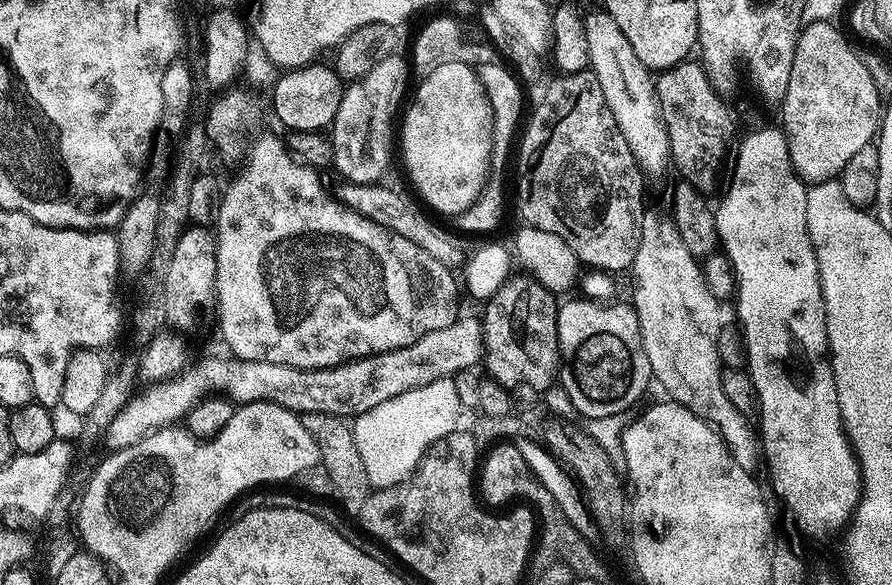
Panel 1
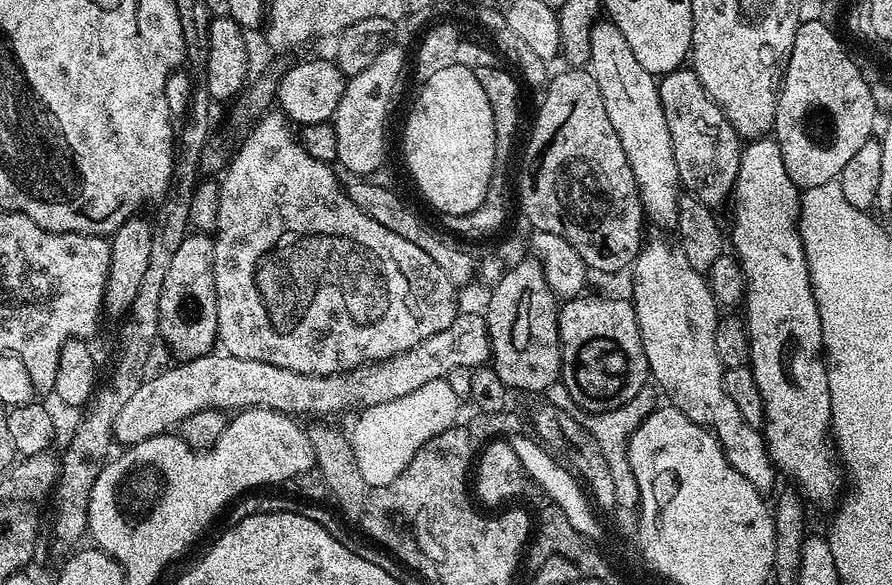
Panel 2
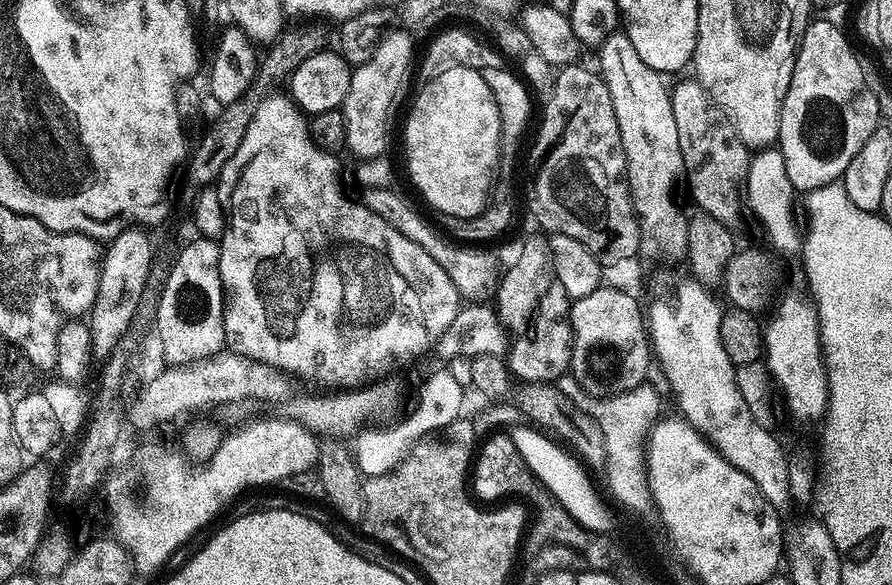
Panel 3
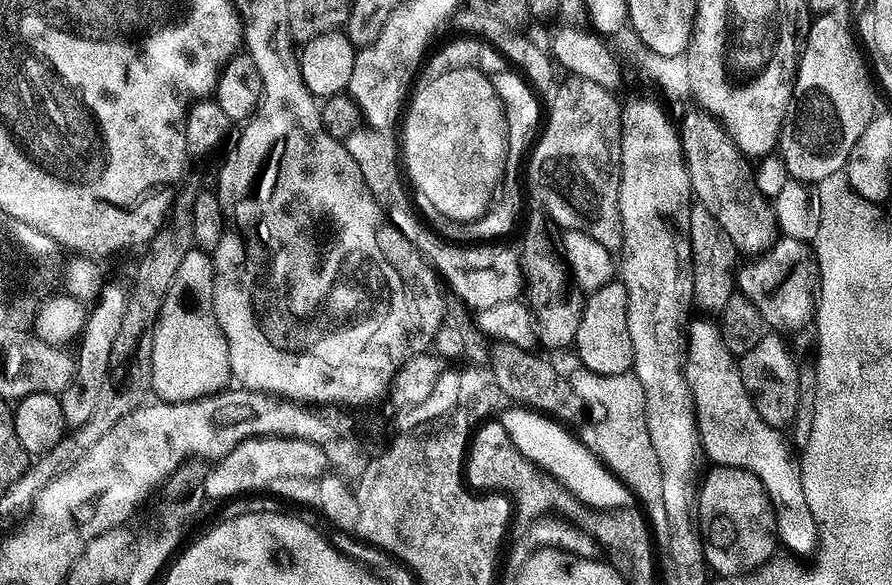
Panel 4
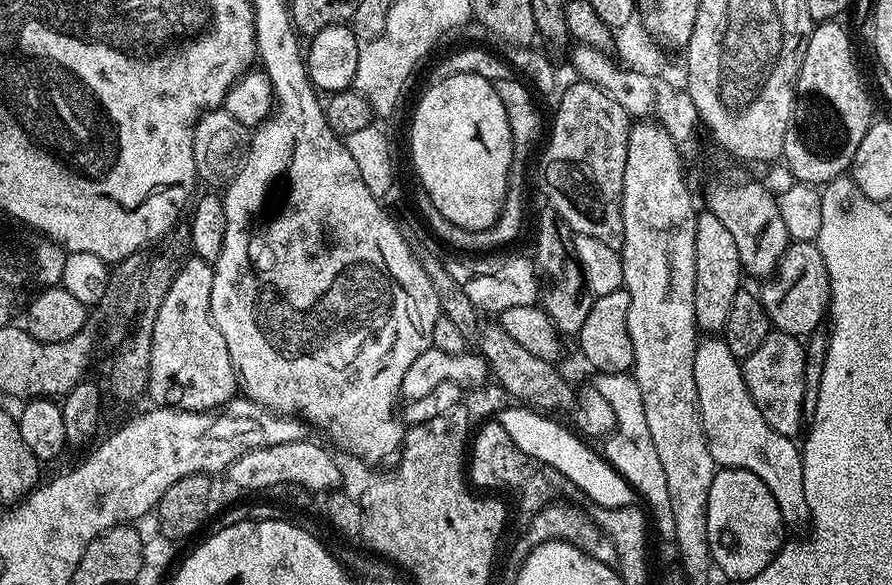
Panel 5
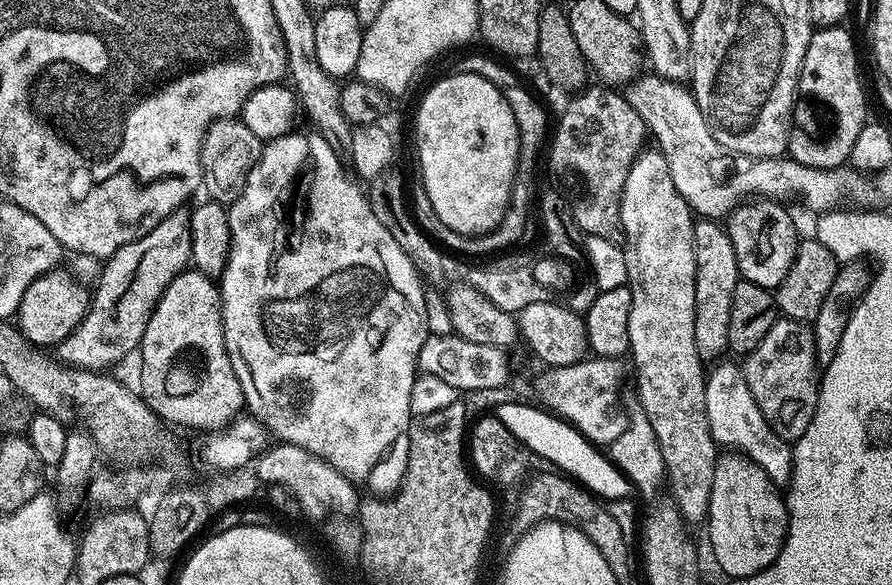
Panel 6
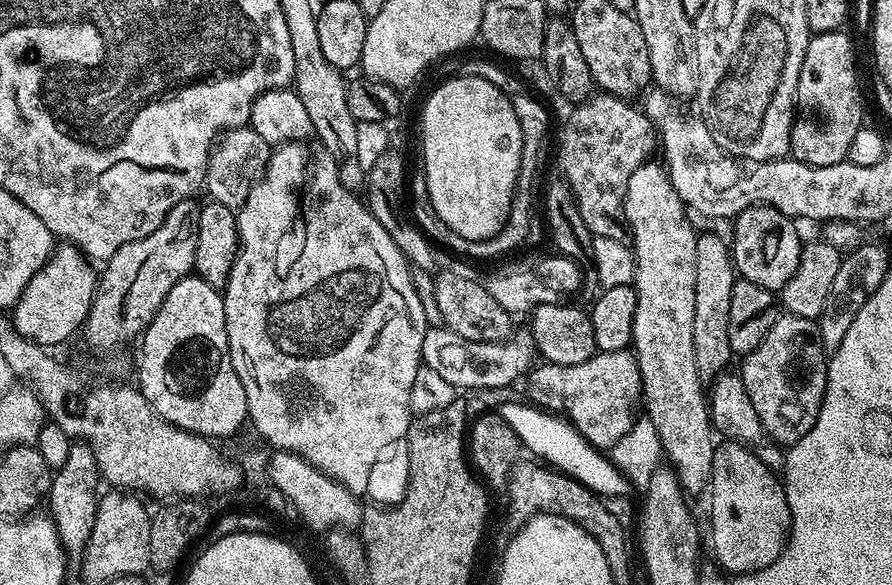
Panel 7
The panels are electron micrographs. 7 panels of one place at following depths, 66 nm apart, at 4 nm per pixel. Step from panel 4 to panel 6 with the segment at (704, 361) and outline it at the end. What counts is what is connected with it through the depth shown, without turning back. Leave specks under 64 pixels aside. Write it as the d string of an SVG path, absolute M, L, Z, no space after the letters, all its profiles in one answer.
M739 363L720 364L716 369L707 373L706 386L706 418L710 422L710 434L717 445L726 447L733 453L748 457L778 486L784 486L792 479L792 450L793 445L782 439L766 422L762 410L754 402L754 394L750 394L750 386L746 386L744 369Z

